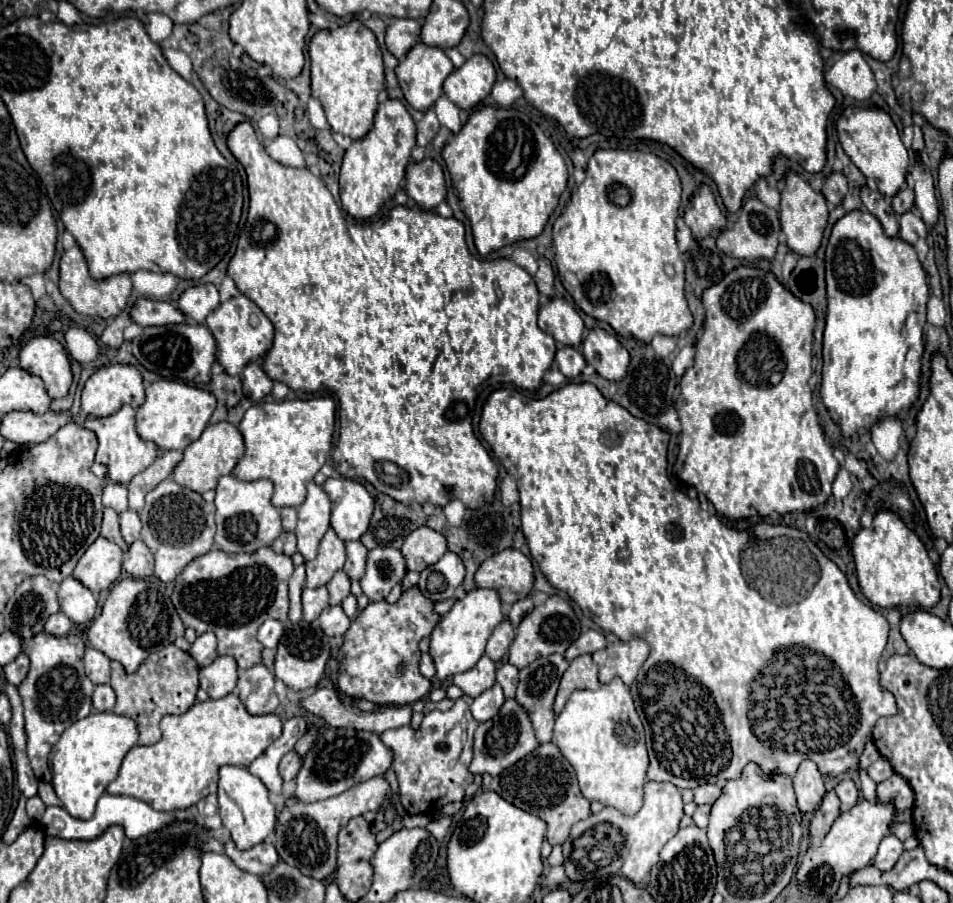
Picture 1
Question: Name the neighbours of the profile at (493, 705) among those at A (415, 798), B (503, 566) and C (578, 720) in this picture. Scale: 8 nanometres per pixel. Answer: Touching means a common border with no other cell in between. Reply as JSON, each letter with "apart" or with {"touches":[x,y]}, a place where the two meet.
{"A":{"touches":[471,713]},"B":"apart","C":"apart"}

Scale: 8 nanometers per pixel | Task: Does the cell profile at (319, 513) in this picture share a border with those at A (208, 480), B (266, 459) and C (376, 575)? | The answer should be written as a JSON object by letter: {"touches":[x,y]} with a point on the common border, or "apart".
{"A":"apart","B":{"touches":[306,494]},"C":"apart"}

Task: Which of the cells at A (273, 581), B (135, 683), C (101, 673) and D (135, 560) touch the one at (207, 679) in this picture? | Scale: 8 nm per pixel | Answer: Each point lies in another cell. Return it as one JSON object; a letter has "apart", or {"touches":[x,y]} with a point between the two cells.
{"A":{"touches":[233,658]},"B":{"touches":[198,677]},"C":"apart","D":"apart"}

